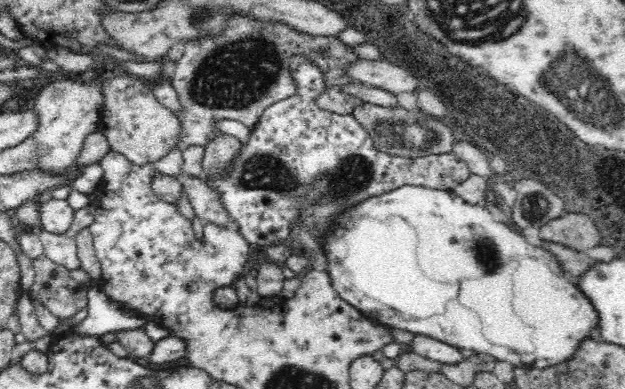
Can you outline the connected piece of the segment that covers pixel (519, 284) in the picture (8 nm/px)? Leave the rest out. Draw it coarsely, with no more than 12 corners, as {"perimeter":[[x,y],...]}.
{"perimeter":[[447,187],[343,203],[329,285],[514,366],[593,337],[555,257]]}

